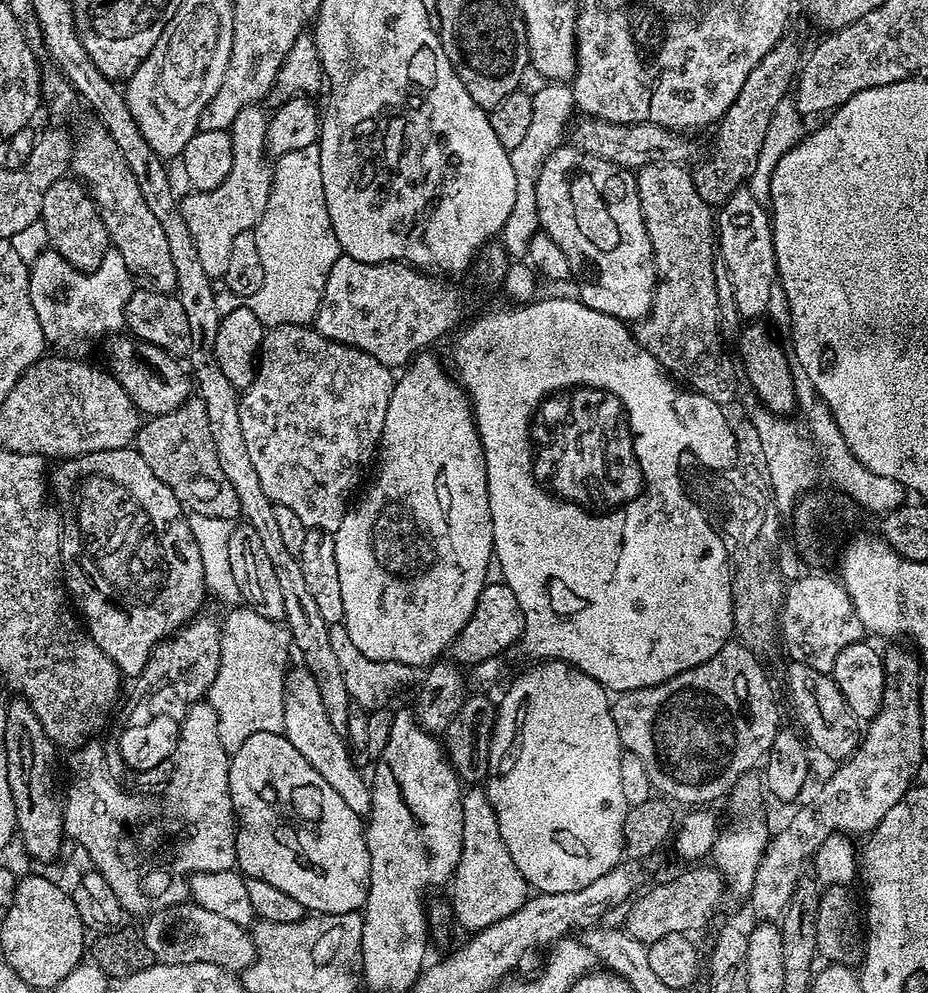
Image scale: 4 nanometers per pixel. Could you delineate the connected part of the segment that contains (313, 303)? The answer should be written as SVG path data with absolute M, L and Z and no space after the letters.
M319 143L302 146L302 150L290 150L290 154L279 157L268 209L254 231L258 254L262 254L264 281L262 290L247 297L246 306L268 330L281 324L311 325L320 308L328 275L342 254L326 210Z

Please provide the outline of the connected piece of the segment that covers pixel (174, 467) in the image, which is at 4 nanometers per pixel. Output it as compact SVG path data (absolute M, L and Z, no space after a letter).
M189 398L176 411L165 414L165 416L151 417L147 422L141 423L134 447L142 454L142 458L146 458L146 466L154 470L154 478L170 486L170 490L174 490L174 498L178 498L178 502L183 504L189 513L229 522L235 521L234 518L237 519L241 515L234 487L230 486L229 479L219 466L218 454L214 439L211 438L210 422L207 421L207 410L204 409L203 399Z

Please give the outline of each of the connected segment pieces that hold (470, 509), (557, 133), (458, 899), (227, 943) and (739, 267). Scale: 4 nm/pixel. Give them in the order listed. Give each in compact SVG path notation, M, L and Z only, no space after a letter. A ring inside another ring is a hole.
M421 354L411 361L399 373L398 379L392 385L392 393L390 394L390 406L386 406L386 422L384 429L380 435L380 446L378 449L378 464L380 460L380 469L376 472L376 481L372 484L372 489L368 492L368 497L361 502L360 505L353 507L342 518L342 526L334 534L336 537L335 553L338 554L338 578L342 581L342 610L344 611L344 626L349 632L351 641L359 650L367 656L367 658L384 662L398 662L408 664L415 670L423 669L425 666L435 664L438 658L443 657L445 653L451 649L452 643L458 638L460 631L466 626L466 622L470 622L470 618L474 614L474 606L478 602L478 598L484 589L484 577L486 575L487 564L494 560L494 549L492 543L494 542L494 530L492 529L492 519L490 518L490 494L488 493L488 479L486 478L486 466L484 465L484 448L480 444L480 436L476 433L476 421L474 413L470 407L470 401L463 391L454 383L453 377L447 376L444 373L444 368L435 360L434 357L428 356L432 354Z
M544 82L541 85L537 92L531 93L534 118L530 118L530 130L526 130L526 138L522 138L521 144L510 150L514 166L516 194L514 210L510 212L510 218L506 220L502 233L502 246L513 261L523 261L527 257L530 238L534 238L537 232L541 231L538 218L538 194L536 193L538 174L552 150L561 147L563 140L560 139L563 136L565 139L566 129L569 127L568 119L571 118L572 112L574 113L576 108L576 100L572 97L571 87L567 83ZM564 127L566 127L565 132Z
M472 786L463 793L463 797L462 854L456 875L450 881L450 903L457 925L479 930L502 922L502 918L522 907L529 899L530 885L524 881L518 866L514 866L514 858L510 858L506 842L502 842L502 830L498 830L498 818L494 814L494 806L490 806L487 791L483 787Z
M195 902L169 905L152 915L142 927L142 935L157 963L164 965L193 965L208 962L234 974L243 972L256 960L256 947L251 933L213 911L206 911Z
M751 189L731 193L716 218L718 252L725 271L731 275L735 302L741 317L756 320L767 313L769 298L778 282L779 272L774 254L771 215L765 205L754 198Z

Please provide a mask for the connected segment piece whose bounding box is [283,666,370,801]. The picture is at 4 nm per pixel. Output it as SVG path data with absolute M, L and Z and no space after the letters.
M304 667L291 669L284 681L284 704L285 704L285 728L283 735L288 741L306 758L306 762L314 762L318 766L318 774L330 782L330 786L341 798L360 796L362 792L370 787L368 780L360 777L352 756L348 753L346 740L338 736L326 716L325 707L322 706L322 696L319 693L319 683Z

